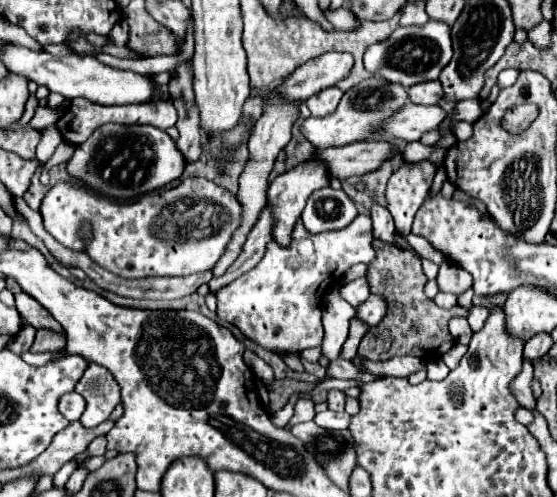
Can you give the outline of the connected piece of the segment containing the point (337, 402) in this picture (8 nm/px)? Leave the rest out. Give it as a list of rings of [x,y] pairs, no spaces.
[[[330,390],[328,392],[328,408],[330,410],[342,412],[344,410],[344,404],[346,404],[346,394],[342,390]]]

